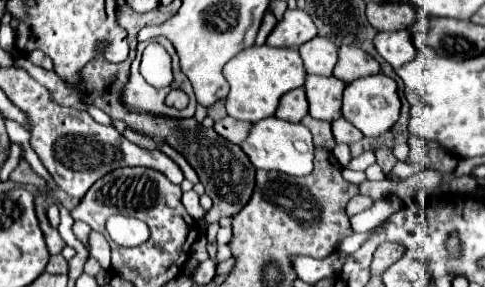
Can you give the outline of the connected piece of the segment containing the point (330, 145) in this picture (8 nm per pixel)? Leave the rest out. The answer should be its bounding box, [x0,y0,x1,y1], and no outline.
[301,115,337,151]

